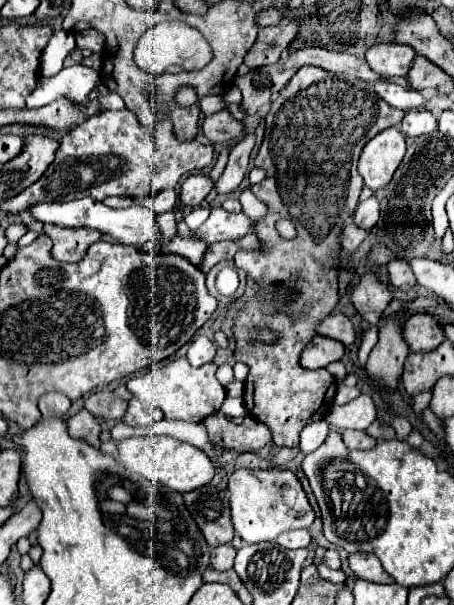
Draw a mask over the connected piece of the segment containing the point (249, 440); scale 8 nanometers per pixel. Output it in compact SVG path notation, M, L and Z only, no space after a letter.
M218 411L211 418L206 418L202 424L208 430L210 444L220 450L232 450L242 454L260 450L272 442L270 428L252 416L248 416L242 424L234 424Z

